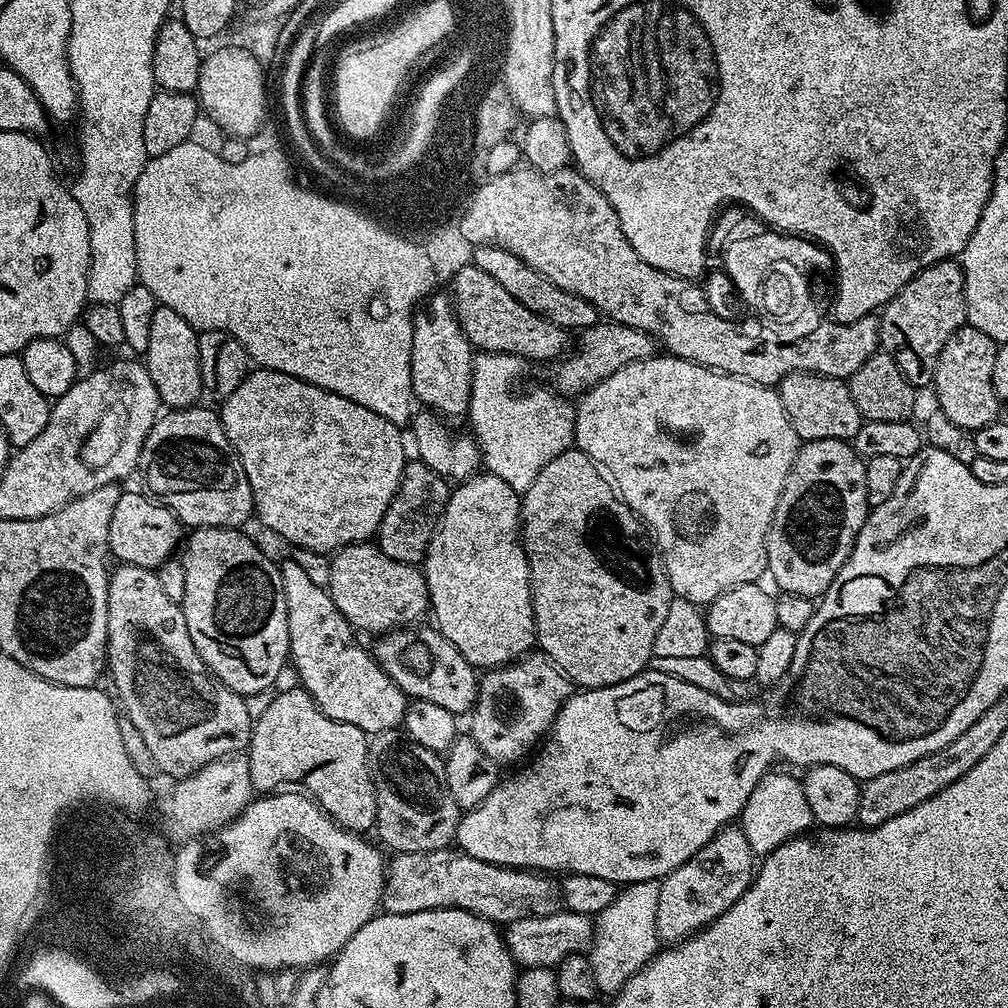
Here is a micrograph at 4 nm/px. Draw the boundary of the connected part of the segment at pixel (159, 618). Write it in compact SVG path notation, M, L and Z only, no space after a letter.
M120 564L117 569L108 581L106 668L110 676L112 672L115 699L126 720L128 715L133 730L140 735L149 758L171 778L183 778L210 762L243 753L252 740L254 723L253 713L248 713L249 701L227 688L208 671L198 650L194 650L194 642L190 642L183 607L170 602L155 571L133 564Z

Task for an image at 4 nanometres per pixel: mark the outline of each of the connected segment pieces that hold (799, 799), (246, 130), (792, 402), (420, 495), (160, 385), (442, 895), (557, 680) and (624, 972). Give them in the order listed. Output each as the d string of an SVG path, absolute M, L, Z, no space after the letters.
M770 770L754 786L754 794L746 798L746 806L738 817L738 826L746 834L746 842L750 842L753 853L767 854L778 850L795 836L805 835L813 827L810 802L806 802L803 783L784 772Z
M235 46L216 48L200 61L198 86L195 95L199 107L224 131L225 137L239 136L252 138L264 120L264 111L269 111L270 96L264 85L264 68L261 57L250 50L242 50Z
M792 372L780 379L778 391L782 398L782 406L786 410L786 418L790 418L790 426L794 426L801 441L851 442L858 434L862 417L858 406L854 406L854 398L850 398L850 390L845 381L836 380L832 376L819 376L813 372Z
M419 458L409 459L405 463L398 490L380 523L378 547L398 562L419 565L436 533L436 525L440 523L449 491L449 481L443 476L430 470L430 466L426 466Z
M156 307L154 319L150 321L150 342L148 349L142 353L142 360L148 366L150 378L154 378L154 390L158 390L161 405L165 409L190 408L199 401L196 399L199 398L200 392L202 393L204 379L198 358L198 333L190 326L190 322L186 322L186 318L174 314L174 310L169 308Z
M449 846L429 852L402 852L391 857L384 877L384 893L380 899L383 911L394 914L418 914L422 910L461 908L470 914L478 914L497 926L518 922L518 918L546 918L561 911L562 888L551 875L536 870L501 868L498 864L482 862L468 852Z
M528 654L502 668L487 669L479 677L476 703L470 713L471 738L497 764L515 765L547 737L560 707L573 691L572 681L543 654Z
M643 880L642 883L625 885L606 909L595 917L592 943L588 950L594 978L598 981L600 992L606 996L615 995L624 984L659 951L660 939L657 934L658 901L660 883L657 880Z

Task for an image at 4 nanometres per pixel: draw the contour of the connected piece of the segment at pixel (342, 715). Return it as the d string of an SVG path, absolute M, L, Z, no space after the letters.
M293 558L280 564L280 573L288 611L290 664L296 667L304 691L310 693L327 716L338 722L350 722L350 726L358 726L365 734L399 729L404 723L409 697L384 673L369 649L367 652L360 644L344 644L348 619L334 606L327 587L310 582Z

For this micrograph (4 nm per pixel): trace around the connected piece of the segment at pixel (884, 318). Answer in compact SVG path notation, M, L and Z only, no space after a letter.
M955 259L924 268L879 313L880 348L894 362L912 387L923 390L932 384L942 346L954 330L965 327L967 318L964 274Z

